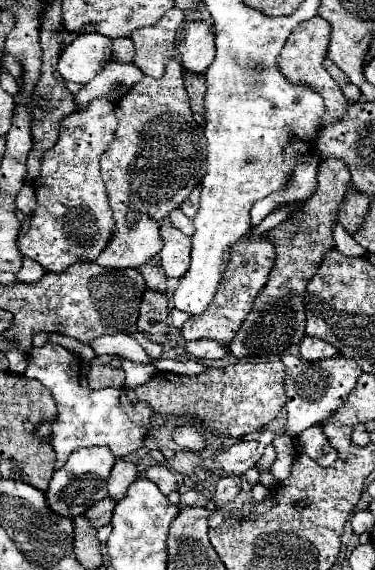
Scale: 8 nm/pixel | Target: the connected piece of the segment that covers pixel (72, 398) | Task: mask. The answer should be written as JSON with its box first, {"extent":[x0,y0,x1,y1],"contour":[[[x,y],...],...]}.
{"extent":[23,343,151,457],"contour":[[[45,343],[43,347],[33,347],[27,355],[27,371],[23,375],[41,381],[57,399],[59,419],[53,425],[39,425],[37,433],[41,437],[53,435],[53,449],[59,457],[69,457],[79,447],[107,445],[115,457],[125,457],[139,447],[143,447],[143,437],[149,429],[151,409],[145,403],[131,403],[125,389],[89,389],[79,385],[79,357],[61,345]]]}

